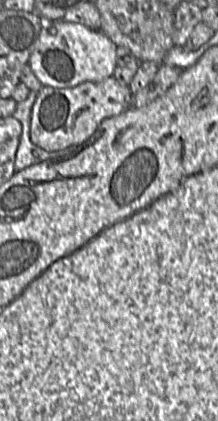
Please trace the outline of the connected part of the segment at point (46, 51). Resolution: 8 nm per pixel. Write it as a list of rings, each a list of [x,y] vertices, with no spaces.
[[[63,19],[45,21],[28,64],[43,86],[73,88],[84,82],[101,82],[113,76],[117,67],[116,48],[99,29]]]

